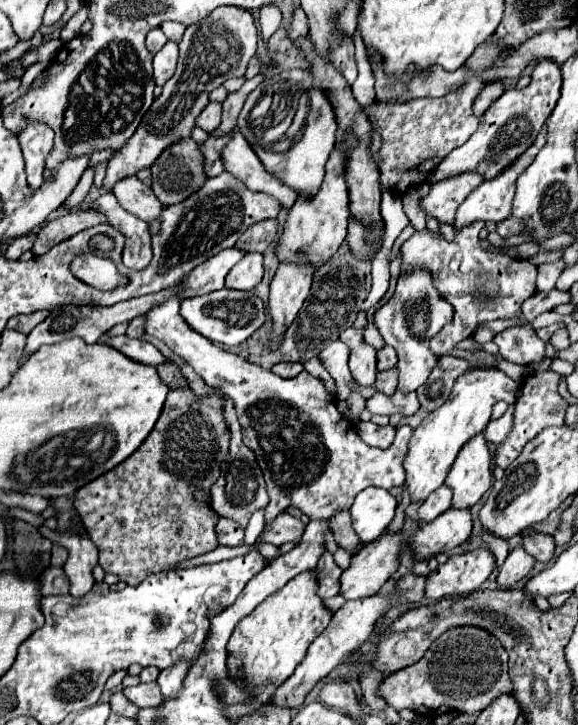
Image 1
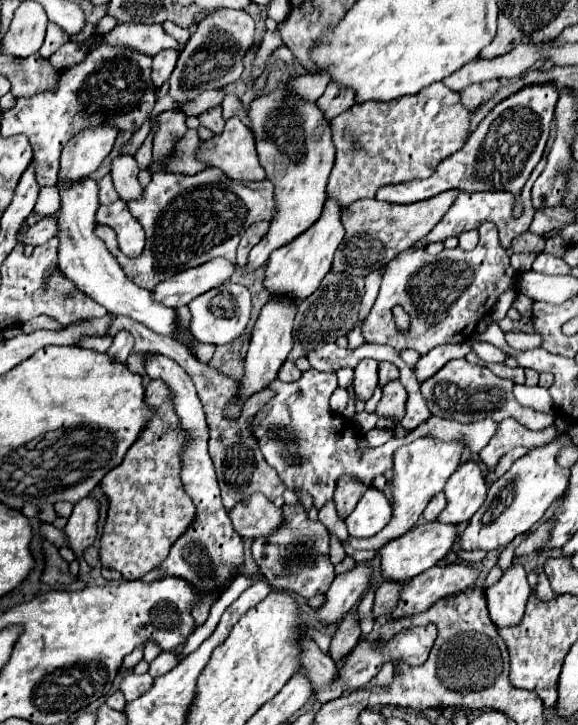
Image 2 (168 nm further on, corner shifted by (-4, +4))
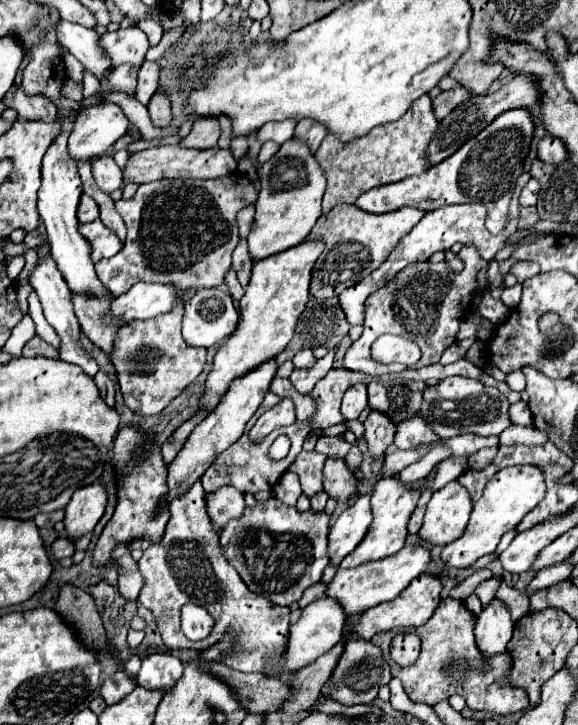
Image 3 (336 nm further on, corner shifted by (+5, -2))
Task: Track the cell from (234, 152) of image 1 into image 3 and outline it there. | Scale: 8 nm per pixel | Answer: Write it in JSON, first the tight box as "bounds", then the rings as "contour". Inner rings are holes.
{"bounds":[123,145,237,185],"contour":[[[161,145],[151,147],[145,151],[137,151],[131,155],[127,167],[123,169],[125,183],[135,181],[137,185],[157,181],[157,179],[221,179],[237,171],[237,161],[233,157],[231,149],[187,149],[181,145]]]}

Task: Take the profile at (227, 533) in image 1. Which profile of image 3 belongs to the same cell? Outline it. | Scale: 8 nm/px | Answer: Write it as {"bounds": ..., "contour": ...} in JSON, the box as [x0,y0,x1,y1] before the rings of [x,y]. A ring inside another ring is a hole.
{"bounds":[137,479,297,681],"contour":[[[201,479],[195,481],[183,495],[171,499],[169,511],[171,519],[167,523],[163,539],[159,541],[159,545],[151,545],[137,563],[145,579],[137,601],[153,611],[163,643],[169,649],[203,651],[211,647],[219,637],[223,637],[227,629],[235,629],[235,655],[225,659],[227,667],[245,673],[265,671],[267,675],[279,677],[283,681],[293,679],[297,671],[279,671],[289,641],[289,607],[273,605],[265,597],[251,593],[249,587],[241,581],[235,567],[225,559],[223,547],[219,543],[219,533],[213,529],[211,517],[207,513]],[[185,603],[195,603],[207,609],[215,619],[211,633],[201,641],[191,641],[181,631],[181,607]]]}

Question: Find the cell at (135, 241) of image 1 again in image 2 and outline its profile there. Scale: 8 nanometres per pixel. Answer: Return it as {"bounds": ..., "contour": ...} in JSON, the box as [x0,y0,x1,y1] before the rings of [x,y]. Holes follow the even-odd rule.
{"bounds":[96,201,144,257],"contour":[[[114,201],[110,205],[100,205],[96,213],[96,221],[100,225],[108,225],[116,231],[118,247],[124,255],[136,257],[144,249],[144,229],[140,223],[132,217],[128,211],[128,205],[124,201]]]}

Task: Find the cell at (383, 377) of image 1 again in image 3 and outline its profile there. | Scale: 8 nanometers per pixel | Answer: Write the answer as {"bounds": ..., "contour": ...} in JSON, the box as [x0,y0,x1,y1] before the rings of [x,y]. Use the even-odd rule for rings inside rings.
{"bounds":[365,411,395,455],"contour":[[[371,411],[369,417],[365,419],[365,441],[369,445],[369,451],[373,455],[383,455],[385,449],[393,443],[393,435],[395,435],[395,421],[379,411]]]}

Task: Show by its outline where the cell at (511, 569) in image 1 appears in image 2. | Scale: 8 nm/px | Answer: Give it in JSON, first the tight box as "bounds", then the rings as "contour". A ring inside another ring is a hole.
{"bounds":[486,563,532,629],"contour":[[[514,563],[496,585],[486,589],[488,611],[496,629],[520,623],[530,593],[532,589],[526,581],[526,571],[518,563]]]}

